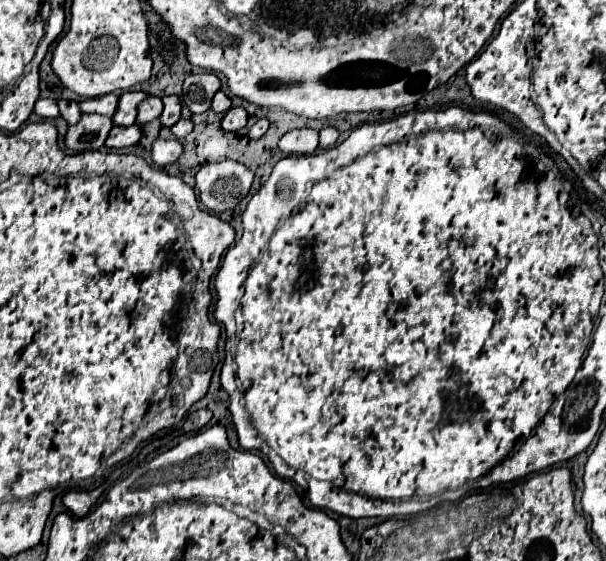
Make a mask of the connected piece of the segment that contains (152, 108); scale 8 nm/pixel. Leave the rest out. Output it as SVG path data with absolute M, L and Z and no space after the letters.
M148 96L138 104L138 124L146 124L162 114L162 100L158 96Z

